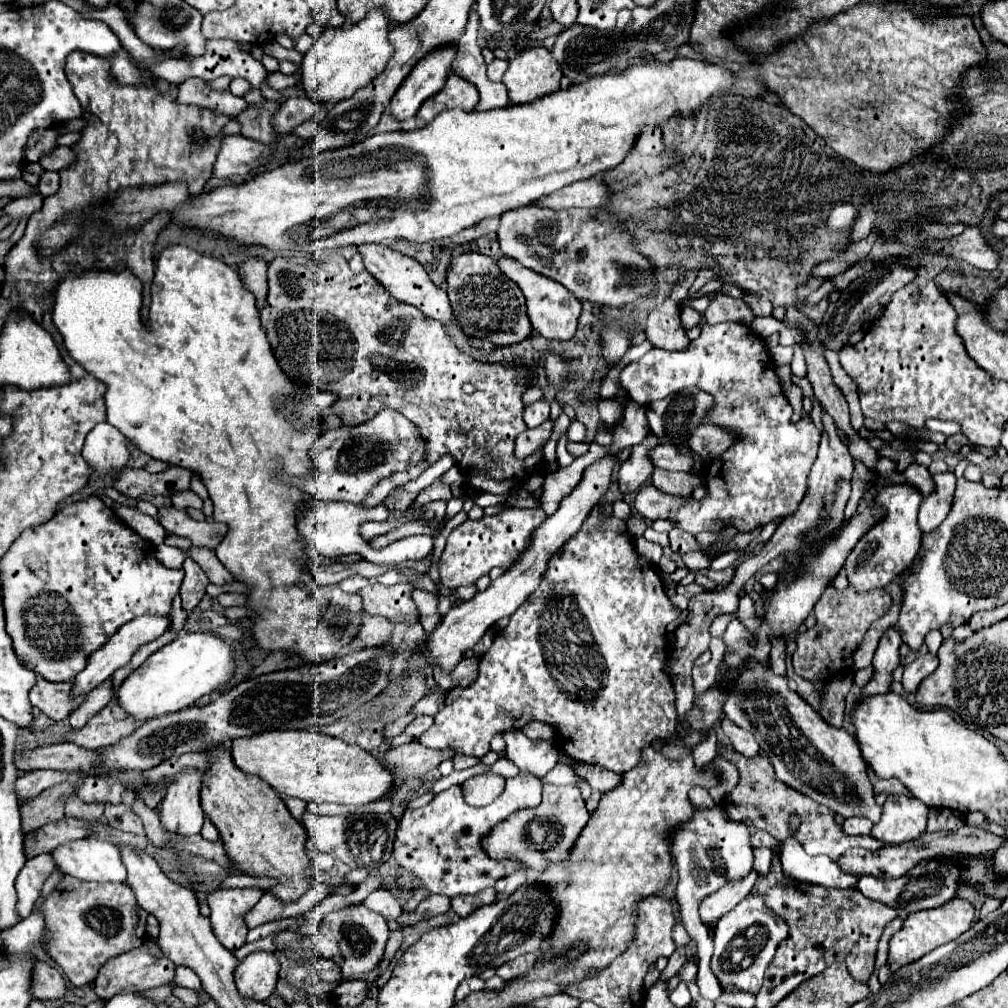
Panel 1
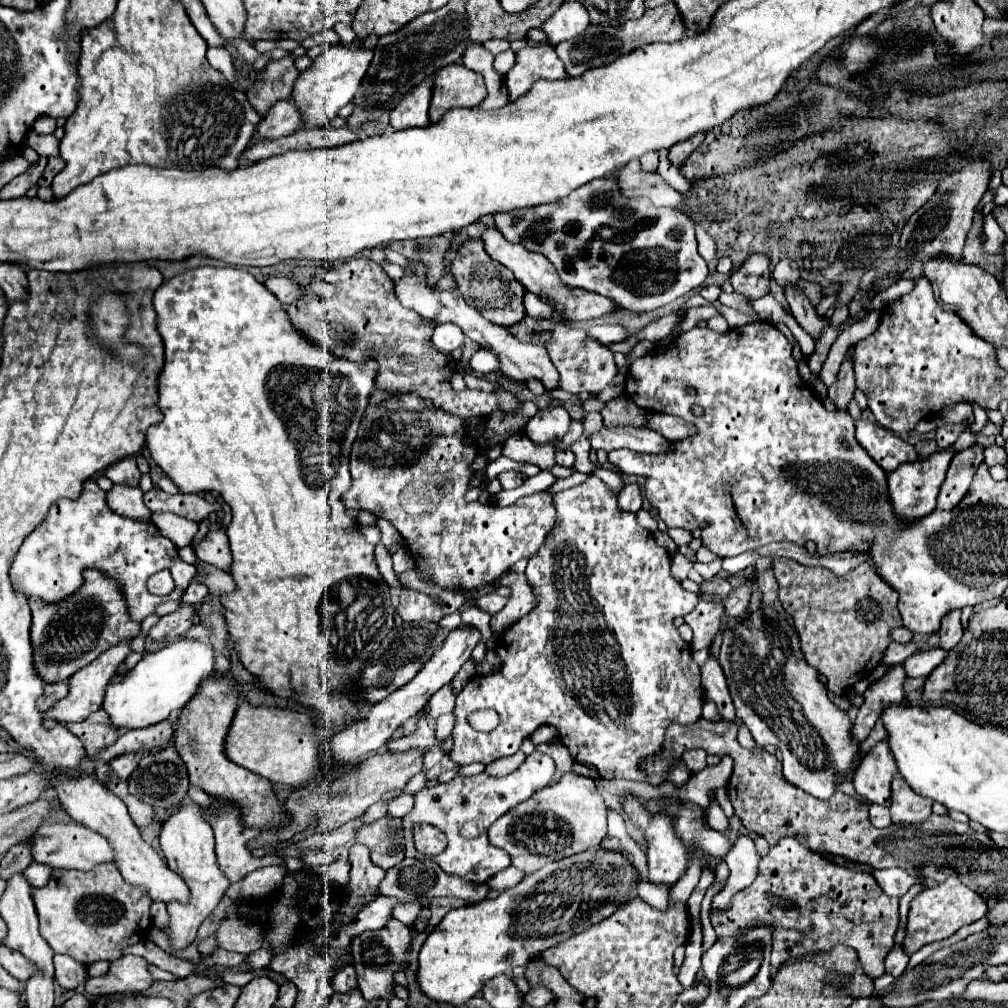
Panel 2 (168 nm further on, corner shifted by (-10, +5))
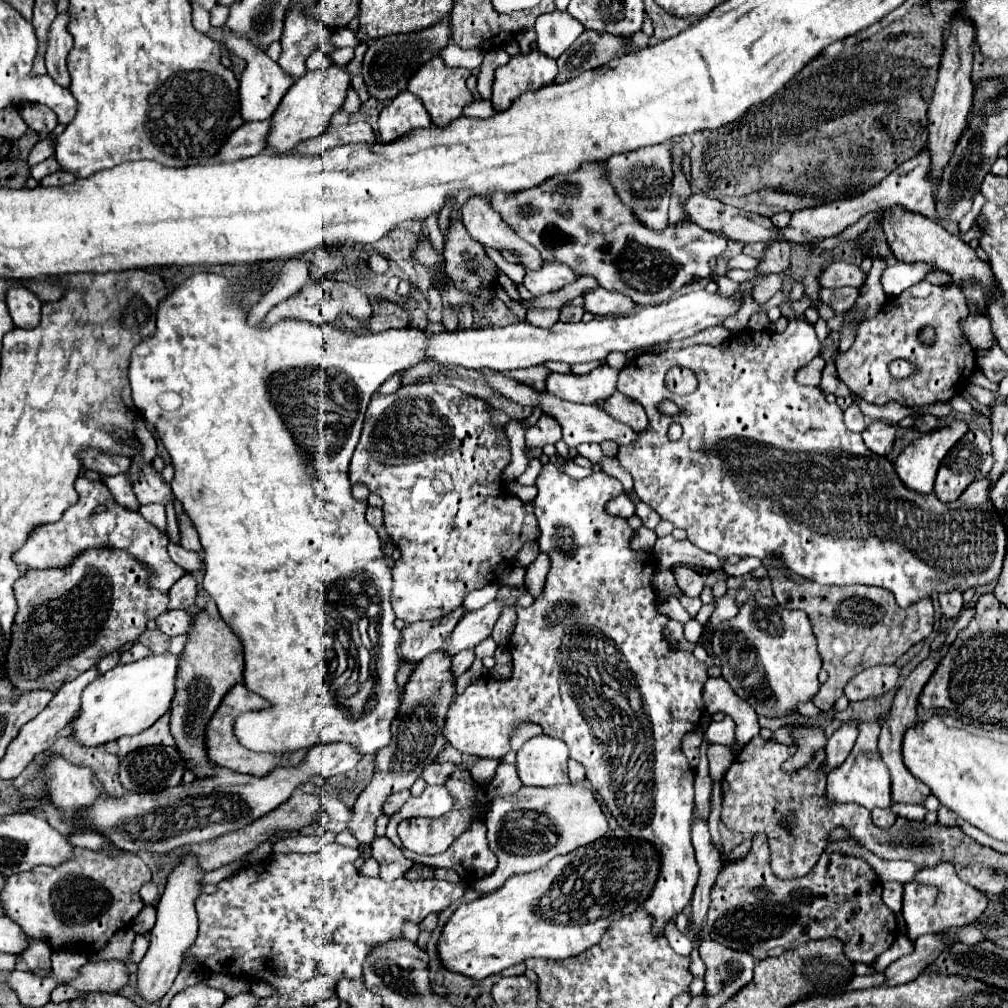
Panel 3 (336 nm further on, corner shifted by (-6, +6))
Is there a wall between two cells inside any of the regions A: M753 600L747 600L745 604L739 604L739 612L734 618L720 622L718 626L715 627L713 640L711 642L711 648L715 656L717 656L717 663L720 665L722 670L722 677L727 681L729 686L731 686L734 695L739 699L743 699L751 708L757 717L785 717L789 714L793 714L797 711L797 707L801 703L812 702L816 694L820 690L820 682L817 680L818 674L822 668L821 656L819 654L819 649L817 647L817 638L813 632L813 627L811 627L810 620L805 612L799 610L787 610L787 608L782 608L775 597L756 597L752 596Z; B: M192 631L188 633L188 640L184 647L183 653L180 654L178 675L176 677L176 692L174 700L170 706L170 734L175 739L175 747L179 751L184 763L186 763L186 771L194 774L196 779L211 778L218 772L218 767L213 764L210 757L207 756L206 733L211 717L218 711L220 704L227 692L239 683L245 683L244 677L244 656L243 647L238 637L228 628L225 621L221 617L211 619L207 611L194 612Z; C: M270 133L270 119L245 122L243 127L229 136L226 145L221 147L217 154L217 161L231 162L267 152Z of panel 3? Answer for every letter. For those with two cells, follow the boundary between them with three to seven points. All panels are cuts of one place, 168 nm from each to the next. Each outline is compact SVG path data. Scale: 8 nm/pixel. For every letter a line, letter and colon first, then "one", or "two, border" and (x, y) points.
A: one
B: one
C: one

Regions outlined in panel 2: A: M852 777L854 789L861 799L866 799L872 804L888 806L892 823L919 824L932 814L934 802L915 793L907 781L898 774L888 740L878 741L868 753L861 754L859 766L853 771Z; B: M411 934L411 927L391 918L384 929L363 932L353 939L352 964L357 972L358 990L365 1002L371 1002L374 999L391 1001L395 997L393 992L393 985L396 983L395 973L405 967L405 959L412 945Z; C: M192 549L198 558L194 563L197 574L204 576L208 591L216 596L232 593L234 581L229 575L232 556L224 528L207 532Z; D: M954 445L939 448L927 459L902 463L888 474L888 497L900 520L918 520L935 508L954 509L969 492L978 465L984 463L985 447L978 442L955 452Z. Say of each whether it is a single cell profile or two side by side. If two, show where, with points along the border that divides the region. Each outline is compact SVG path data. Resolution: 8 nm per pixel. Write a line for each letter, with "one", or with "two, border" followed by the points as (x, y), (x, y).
A: two, border (898, 774), (890, 781), (888, 806)
B: one
C: two, border (198, 560), (203, 560), (228, 572)
D: two, border (955, 452), (947, 465), (945, 475), (940, 484), (935, 502), (936, 507)

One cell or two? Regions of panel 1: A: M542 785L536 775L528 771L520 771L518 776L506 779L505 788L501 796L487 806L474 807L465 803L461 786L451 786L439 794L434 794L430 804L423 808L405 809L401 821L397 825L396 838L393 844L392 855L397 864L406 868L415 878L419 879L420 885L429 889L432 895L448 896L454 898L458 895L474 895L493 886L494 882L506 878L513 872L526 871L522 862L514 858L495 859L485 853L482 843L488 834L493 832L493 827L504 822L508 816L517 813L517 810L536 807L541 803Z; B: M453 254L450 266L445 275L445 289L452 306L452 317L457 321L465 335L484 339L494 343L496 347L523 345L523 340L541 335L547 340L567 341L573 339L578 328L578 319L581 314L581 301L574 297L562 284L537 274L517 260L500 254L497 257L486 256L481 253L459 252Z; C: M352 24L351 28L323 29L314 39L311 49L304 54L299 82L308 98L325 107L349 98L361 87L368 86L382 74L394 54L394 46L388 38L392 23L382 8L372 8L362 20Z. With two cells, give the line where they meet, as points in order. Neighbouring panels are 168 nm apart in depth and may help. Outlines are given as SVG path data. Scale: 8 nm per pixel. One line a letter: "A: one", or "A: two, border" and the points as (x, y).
A: one
B: two, border (495, 257), (499, 269), (516, 284), (524, 295), (526, 316), (534, 333)
C: one

